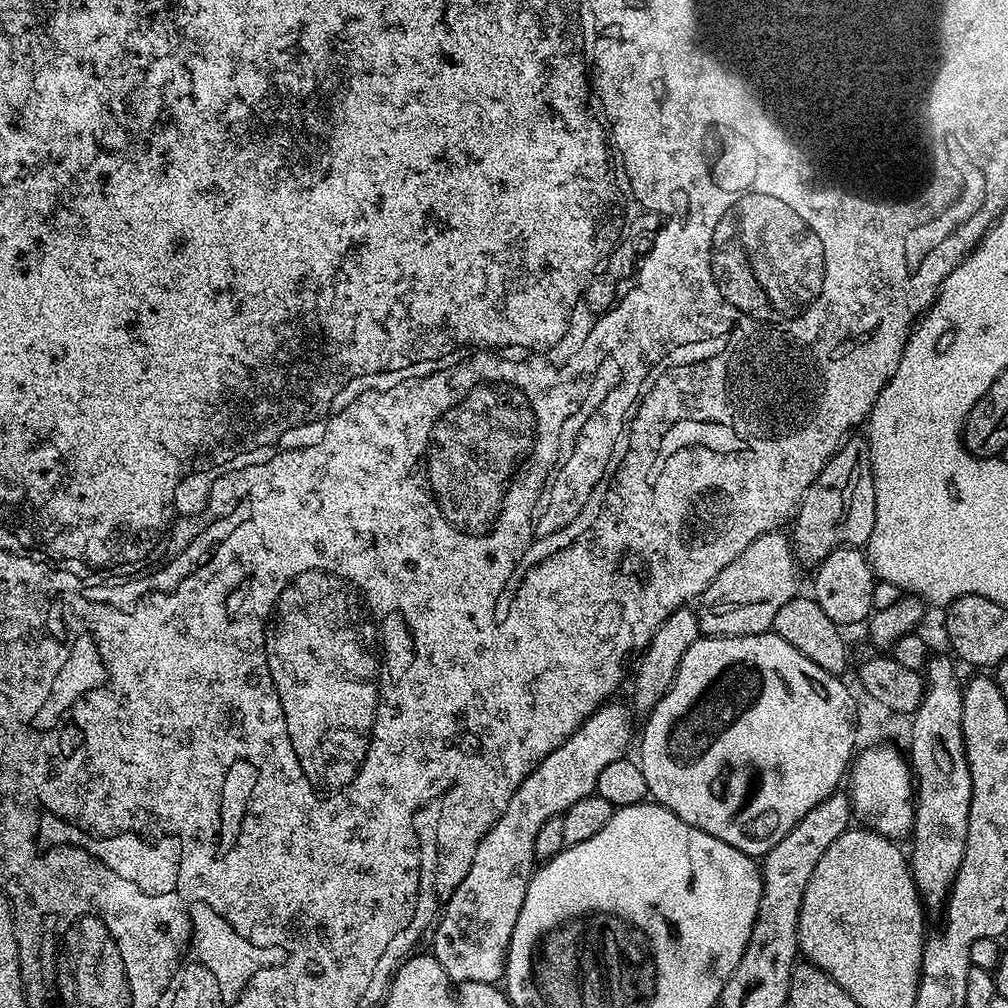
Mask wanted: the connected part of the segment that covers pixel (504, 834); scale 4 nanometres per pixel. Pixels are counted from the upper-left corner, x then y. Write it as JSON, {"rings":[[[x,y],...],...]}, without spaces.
{"rings":[[[605,702],[598,711],[581,727],[558,746],[529,774],[514,790],[514,798],[510,798],[506,810],[502,810],[502,818],[494,822],[494,826],[484,835],[482,842],[474,850],[474,862],[466,874],[466,878],[455,881],[452,897],[448,905],[443,905],[435,925],[436,937],[432,940],[431,955],[446,970],[446,974],[456,982],[486,982],[499,985],[504,979],[504,963],[508,957],[510,946],[510,934],[514,934],[514,922],[518,922],[518,914],[522,914],[522,902],[526,898],[526,890],[530,886],[530,878],[538,861],[534,854],[534,838],[538,830],[550,818],[563,816],[574,802],[593,795],[596,791],[598,774],[602,769],[610,766],[610,762],[618,762],[629,755],[628,743],[633,743],[632,716],[629,705],[616,704],[617,702]]]}

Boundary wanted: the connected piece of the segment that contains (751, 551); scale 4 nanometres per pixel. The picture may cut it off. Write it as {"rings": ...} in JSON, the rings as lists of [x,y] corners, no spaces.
{"rings":[[[783,531],[767,532],[762,538],[754,538],[699,596],[701,633],[704,636],[753,636],[769,631],[774,614],[801,591],[799,570],[791,539]]]}

